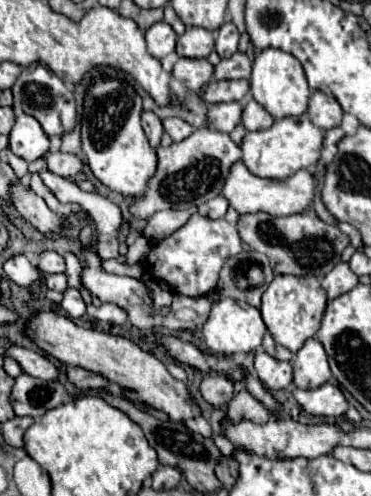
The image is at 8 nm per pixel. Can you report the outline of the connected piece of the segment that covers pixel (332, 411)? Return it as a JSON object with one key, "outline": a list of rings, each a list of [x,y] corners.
{"outline":[[[324,383],[318,389],[292,389],[294,401],[308,413],[326,419],[340,419],[348,411],[344,393],[334,383]]]}

